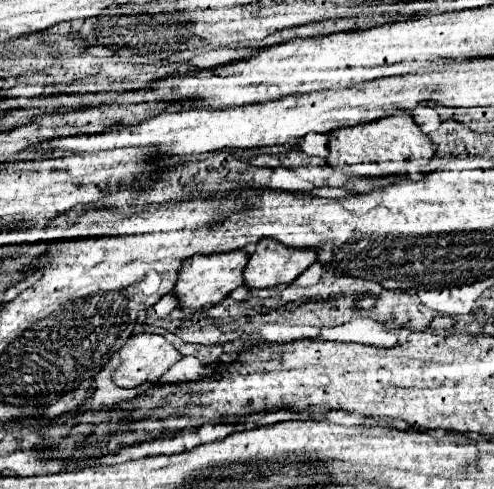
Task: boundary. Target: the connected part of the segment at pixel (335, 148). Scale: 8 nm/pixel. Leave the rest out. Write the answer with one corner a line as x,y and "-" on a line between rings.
395,111
371,123
359,123
355,127
341,127
327,133
329,155
327,163
349,177
381,177
393,175
393,163
405,159
431,159
433,145
431,139
415,125
407,111

